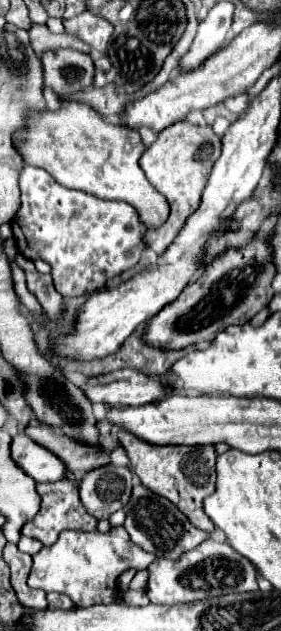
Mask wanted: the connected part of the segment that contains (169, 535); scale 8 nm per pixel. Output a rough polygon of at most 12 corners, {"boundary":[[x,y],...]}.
{"boundary":[[140,482],[126,506],[134,544],[176,560],[206,532]]}

